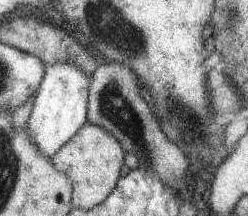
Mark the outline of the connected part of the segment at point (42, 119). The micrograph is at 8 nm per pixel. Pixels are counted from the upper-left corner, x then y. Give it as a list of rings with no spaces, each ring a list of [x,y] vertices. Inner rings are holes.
[[[74,62],[47,64],[48,70],[42,88],[36,97],[33,112],[28,120],[31,137],[41,153],[54,158],[89,122],[90,77]]]

